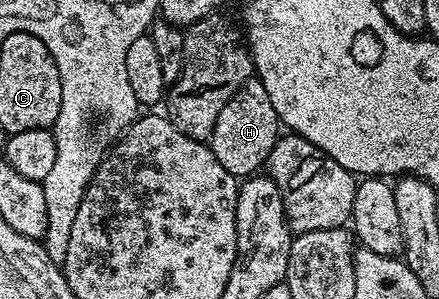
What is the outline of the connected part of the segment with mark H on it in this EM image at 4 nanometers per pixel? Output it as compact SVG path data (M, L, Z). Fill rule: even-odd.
M253 76L244 86L237 88L237 92L229 100L229 104L225 104L225 108L221 108L221 116L217 116L217 124L211 133L209 145L213 156L217 156L217 160L221 160L221 168L225 168L225 172L229 172L237 180L242 180L254 175L266 163L269 152L280 136L281 123L273 108L273 100L269 100L269 92L265 92L265 84L261 84L258 77Z

